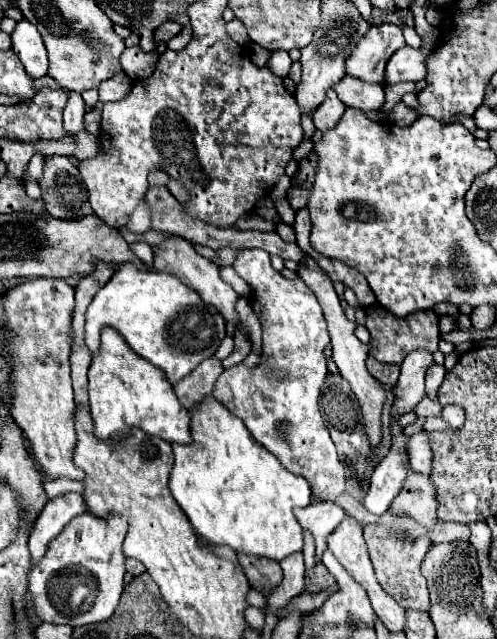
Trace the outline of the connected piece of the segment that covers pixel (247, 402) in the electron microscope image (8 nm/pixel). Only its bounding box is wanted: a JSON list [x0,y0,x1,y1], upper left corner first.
[212,249,346,501]

